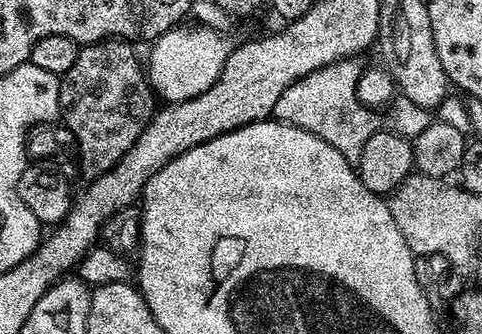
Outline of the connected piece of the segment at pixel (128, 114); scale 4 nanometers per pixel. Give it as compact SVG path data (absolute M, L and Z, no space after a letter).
M116 38L83 45L76 64L61 75L58 87L58 112L61 125L72 132L76 162L82 165L87 179L104 176L122 159L150 123L156 109L156 94L147 79L143 63L131 43Z

